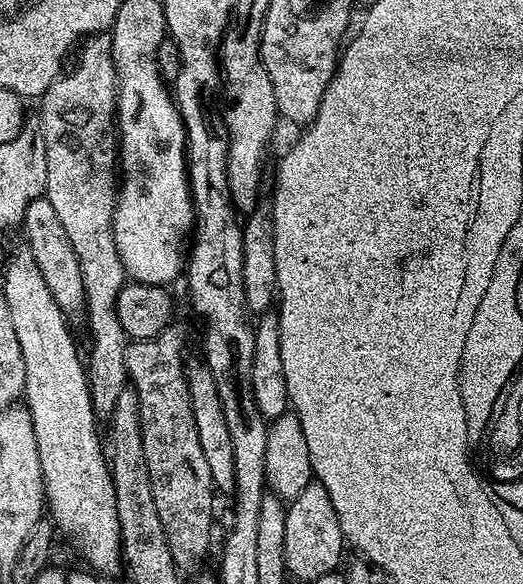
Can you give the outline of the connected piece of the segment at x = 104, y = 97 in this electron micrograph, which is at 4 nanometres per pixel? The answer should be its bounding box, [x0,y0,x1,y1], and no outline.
[37,33,129,419]

